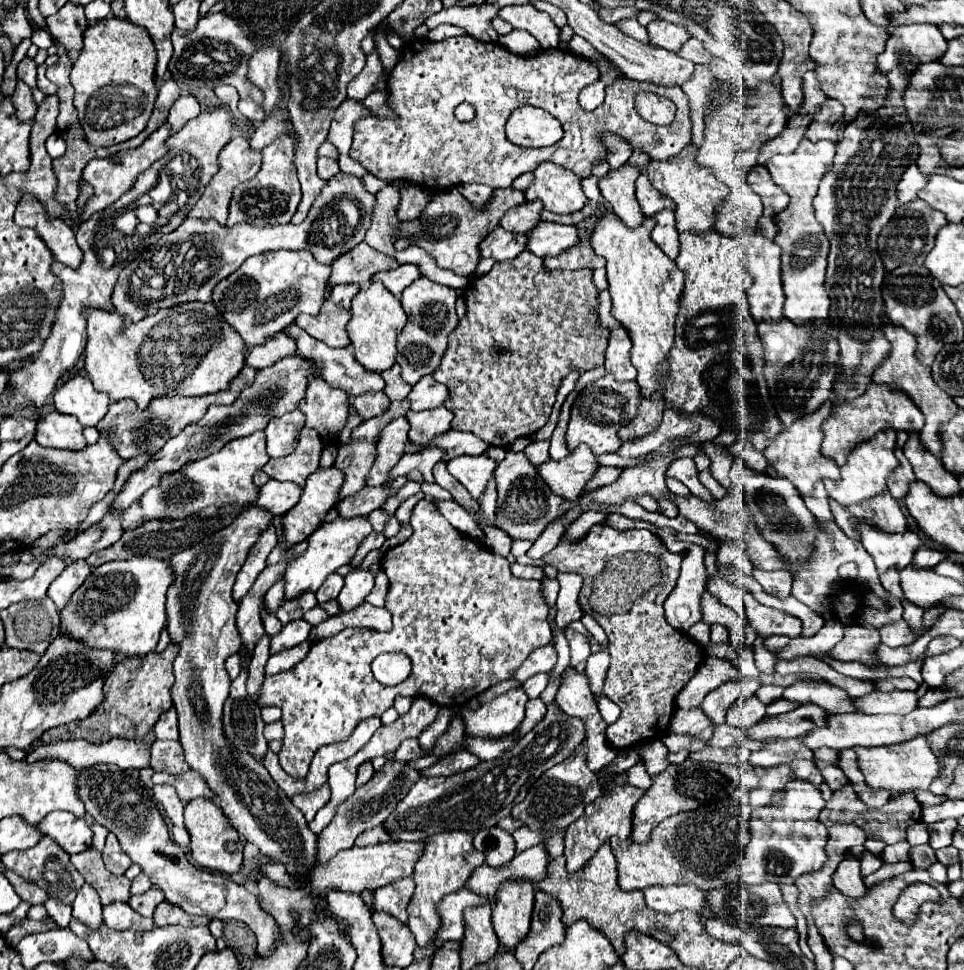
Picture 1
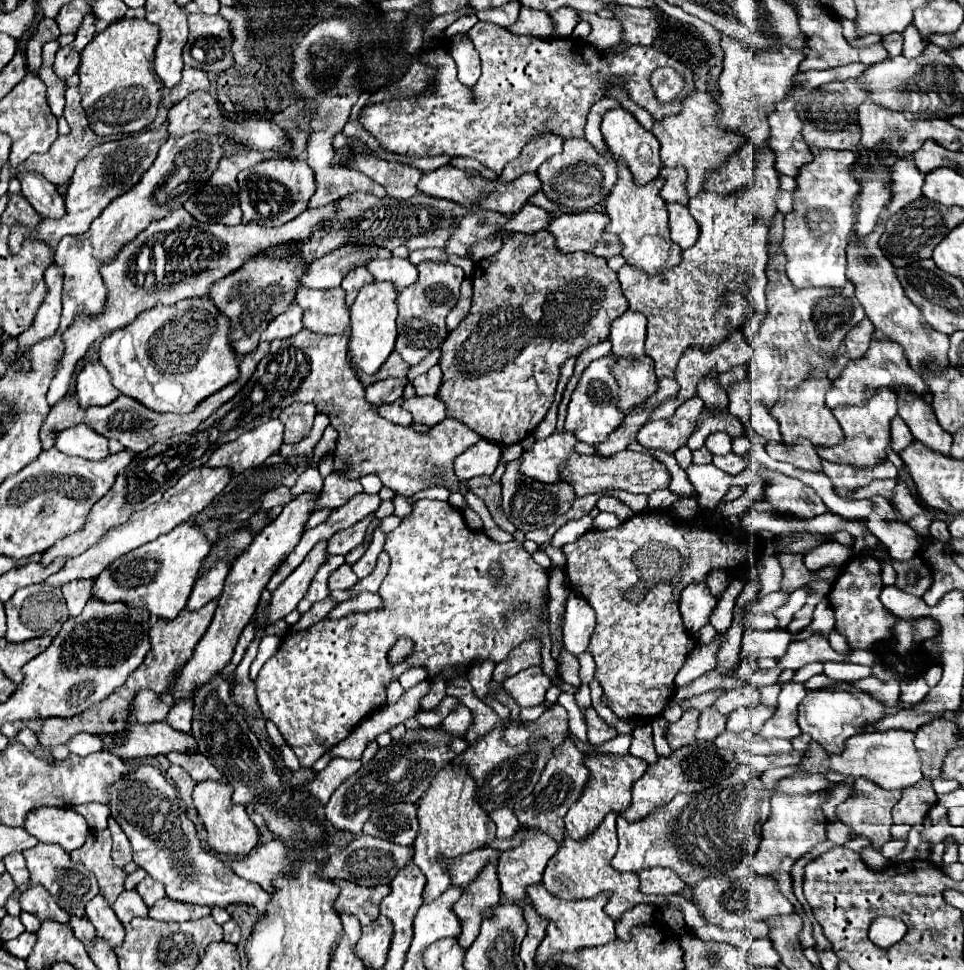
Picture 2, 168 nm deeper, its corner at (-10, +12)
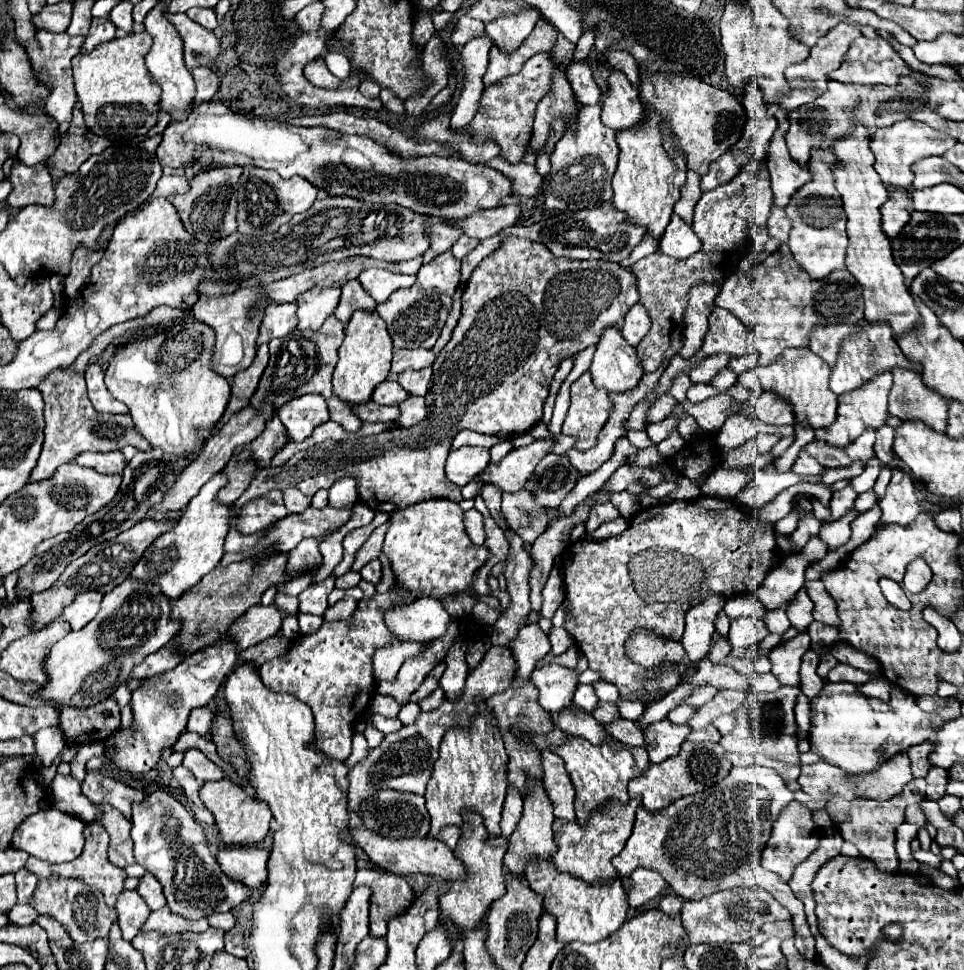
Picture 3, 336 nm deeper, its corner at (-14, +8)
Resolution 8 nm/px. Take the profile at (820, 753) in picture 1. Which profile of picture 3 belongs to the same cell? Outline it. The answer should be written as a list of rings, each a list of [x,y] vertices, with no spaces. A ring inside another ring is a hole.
[[[896,754],[892,756],[888,762],[884,762],[878,770],[874,770],[872,774],[844,774],[844,770],[840,770],[838,766],[832,766],[824,760],[810,764],[810,766],[802,766],[798,784],[802,786],[802,790],[806,794],[810,794],[812,798],[832,798],[832,796],[844,796],[848,800],[852,798],[872,798],[872,800],[888,800],[892,796],[896,796],[904,784],[908,784],[912,780],[912,770],[910,770],[910,762],[906,758],[906,754]]]

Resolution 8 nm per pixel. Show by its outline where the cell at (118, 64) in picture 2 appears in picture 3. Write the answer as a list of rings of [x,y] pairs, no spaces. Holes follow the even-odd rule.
[[[142,32],[142,34],[128,34],[124,38],[114,38],[110,42],[104,42],[100,46],[96,46],[92,52],[80,52],[72,58],[72,72],[74,72],[74,86],[76,86],[76,94],[78,94],[78,100],[82,104],[82,112],[84,112],[84,120],[88,124],[88,128],[94,132],[94,134],[100,134],[112,142],[128,142],[128,140],[134,140],[134,138],[142,138],[154,124],[156,124],[156,118],[158,118],[158,106],[156,102],[160,100],[160,86],[156,86],[156,82],[152,82],[150,74],[148,74],[148,68],[144,66],[144,54],[148,54],[148,46],[152,46],[152,38],[148,38],[148,32]]]

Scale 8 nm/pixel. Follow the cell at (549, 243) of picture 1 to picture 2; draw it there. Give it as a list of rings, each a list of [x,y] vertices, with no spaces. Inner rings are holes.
[[[526,204],[518,214],[512,216],[512,222],[508,222],[508,230],[522,234],[536,234],[540,230],[546,230],[550,220],[552,220],[550,212],[534,204]]]

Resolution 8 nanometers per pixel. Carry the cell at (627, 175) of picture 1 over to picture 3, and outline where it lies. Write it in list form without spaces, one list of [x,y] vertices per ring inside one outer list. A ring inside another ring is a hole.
[[[618,68],[610,70],[608,92],[602,100],[602,122],[612,130],[632,128],[642,120],[642,104],[638,90]]]

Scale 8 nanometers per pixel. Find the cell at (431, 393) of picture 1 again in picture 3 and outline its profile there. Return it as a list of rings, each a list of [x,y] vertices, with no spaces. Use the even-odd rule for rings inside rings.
[[[422,368],[422,370],[404,370],[396,376],[396,382],[414,396],[426,396],[428,392],[428,382],[432,376],[432,368]]]

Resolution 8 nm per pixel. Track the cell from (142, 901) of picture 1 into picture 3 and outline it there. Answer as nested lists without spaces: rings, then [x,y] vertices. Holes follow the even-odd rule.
[[[146,872],[140,878],[140,884],[138,884],[136,892],[146,900],[150,910],[160,910],[162,906],[166,906],[166,898],[162,894],[162,886],[160,886],[160,882],[150,872]]]

